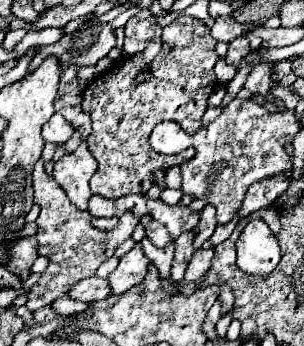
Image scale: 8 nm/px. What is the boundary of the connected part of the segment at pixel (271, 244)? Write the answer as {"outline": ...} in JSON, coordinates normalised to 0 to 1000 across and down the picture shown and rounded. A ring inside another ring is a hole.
{"outline":[[[826,636],[780,694],[780,769],[813,792],[885,792],[918,763],[918,705],[865,636]]]}

